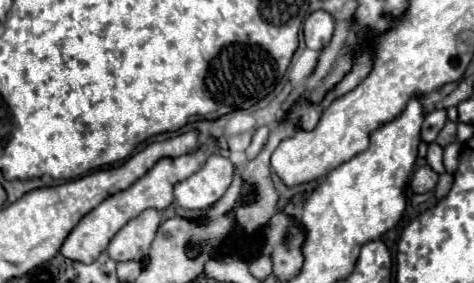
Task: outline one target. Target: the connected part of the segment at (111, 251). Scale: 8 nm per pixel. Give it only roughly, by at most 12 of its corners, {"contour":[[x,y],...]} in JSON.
{"contour":[[155,208],[129,220],[107,246],[115,260],[145,260],[161,224]]}

